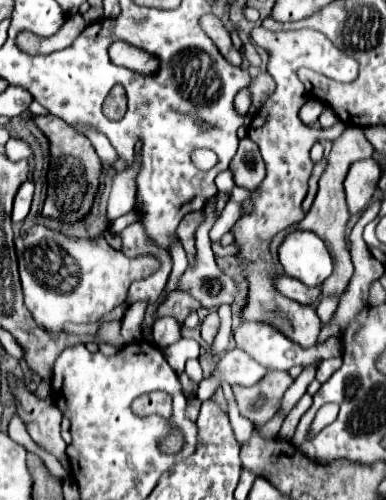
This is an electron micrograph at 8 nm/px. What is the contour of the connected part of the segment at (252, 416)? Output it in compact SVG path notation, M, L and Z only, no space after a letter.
M274 370L250 388L232 386L240 414L256 426L266 424L280 410L282 396L292 382L294 380L288 376L288 372Z

